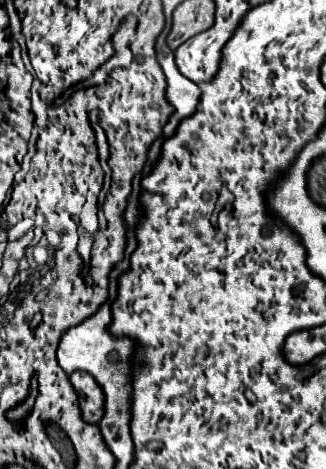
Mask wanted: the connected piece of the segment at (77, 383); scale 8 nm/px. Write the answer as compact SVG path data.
M72 372L70 382L80 398L80 410L82 418L90 424L98 424L100 416L104 414L104 392L96 384L96 380L88 372Z

